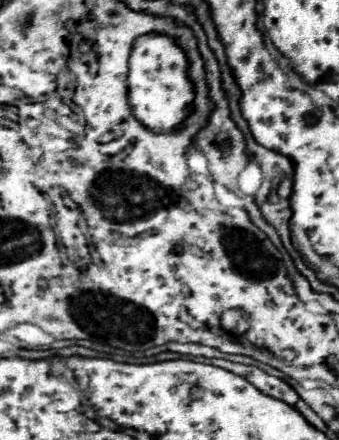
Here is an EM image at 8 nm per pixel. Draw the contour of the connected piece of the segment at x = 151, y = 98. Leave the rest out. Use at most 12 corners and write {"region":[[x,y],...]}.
{"region":[[162,35],[136,39],[128,93],[158,133],[188,115],[186,57]]}

